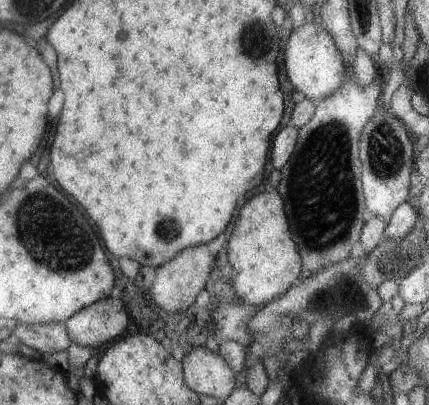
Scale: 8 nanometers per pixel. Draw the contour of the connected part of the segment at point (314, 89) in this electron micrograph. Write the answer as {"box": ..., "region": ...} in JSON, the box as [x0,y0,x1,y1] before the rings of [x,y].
{"box":[284,21,344,102],"region":[[[305,21],[300,28],[293,29],[285,45],[284,66],[293,90],[301,92],[305,99],[319,102],[328,97],[343,82],[344,60],[334,44],[332,36],[321,24]]]}

